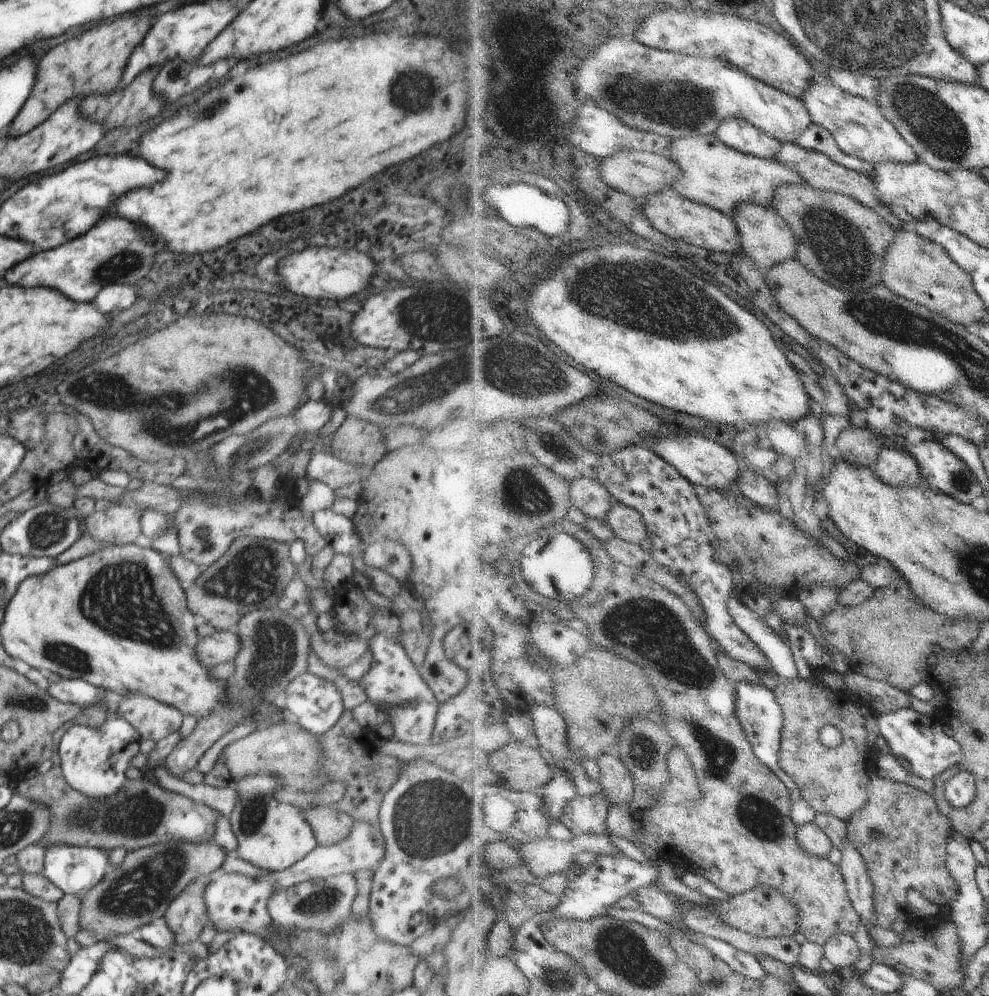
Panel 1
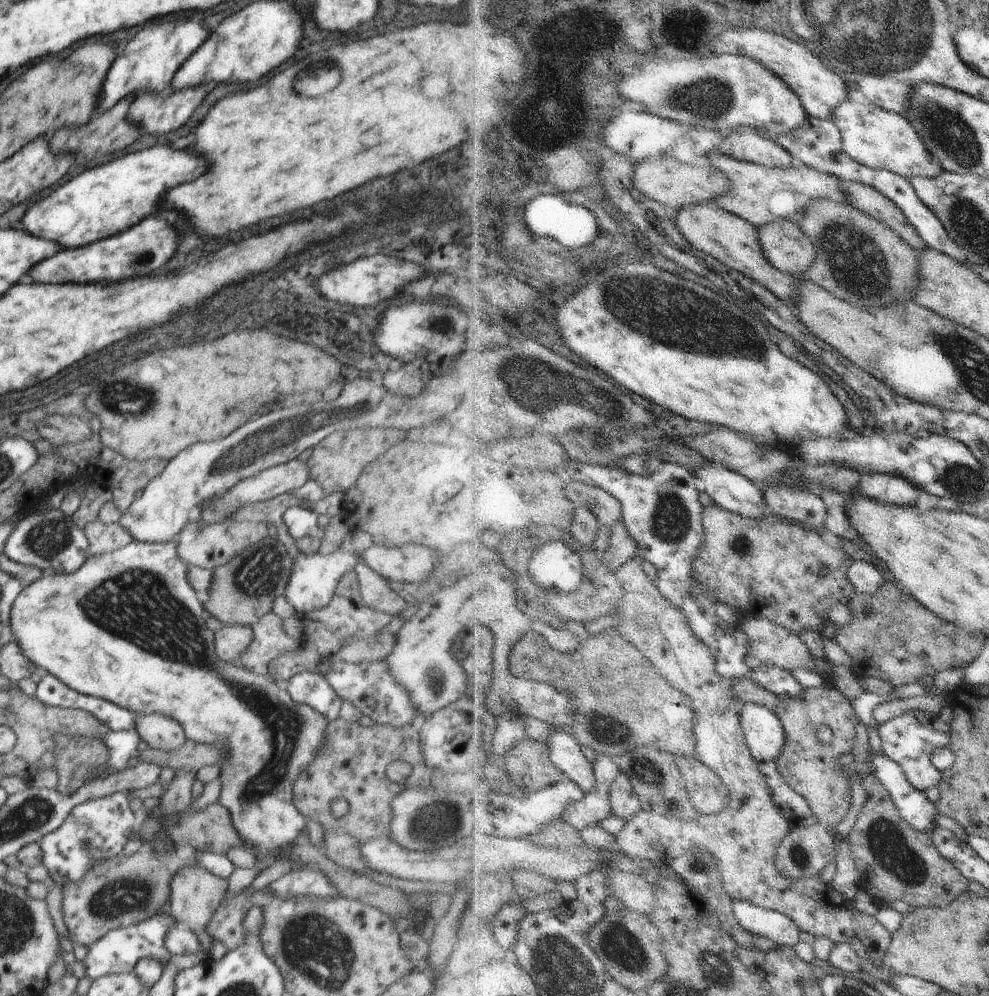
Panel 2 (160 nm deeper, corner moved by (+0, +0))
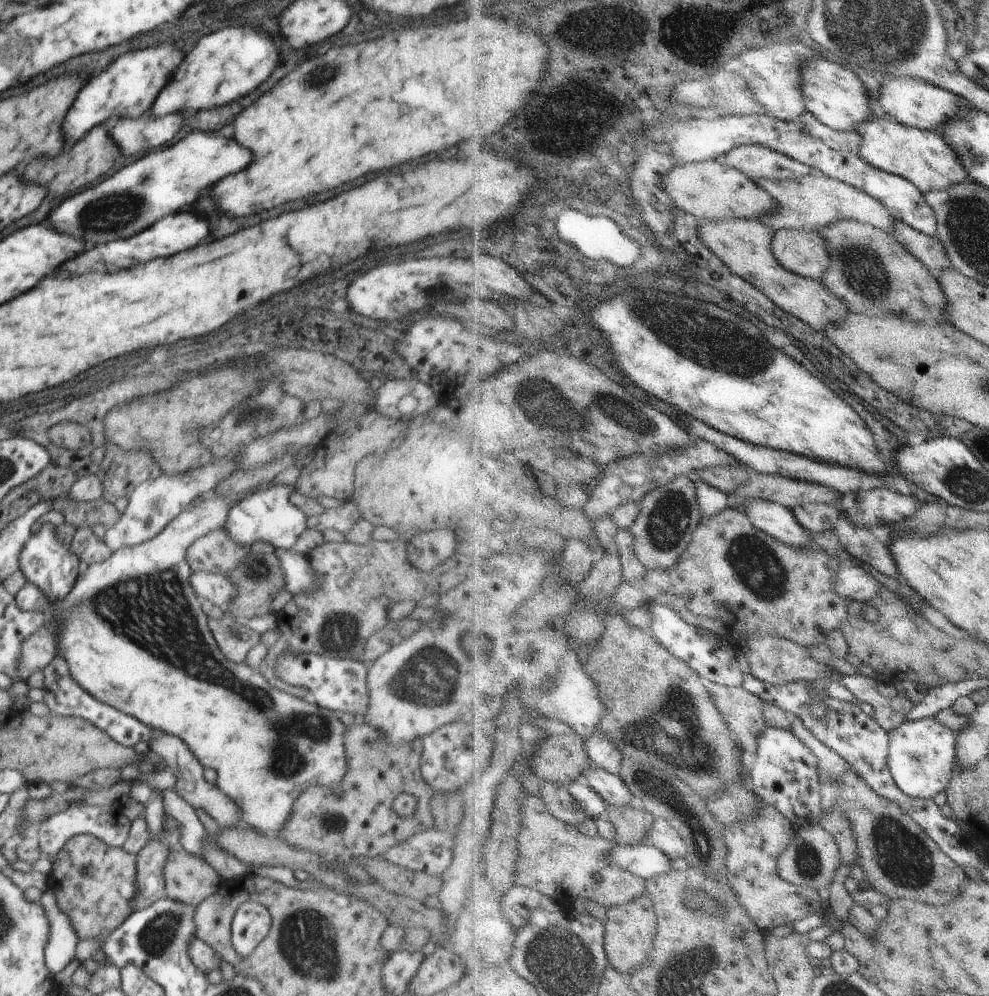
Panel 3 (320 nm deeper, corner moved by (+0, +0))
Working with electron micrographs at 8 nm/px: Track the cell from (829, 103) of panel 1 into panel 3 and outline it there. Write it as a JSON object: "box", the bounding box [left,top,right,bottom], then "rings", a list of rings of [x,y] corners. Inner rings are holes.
{"box":[858,116,973,193],"rings":[[[873,116],[858,130],[862,134],[863,157],[891,173],[896,173],[913,181],[923,193],[941,191],[953,184],[971,183],[973,178],[961,163],[957,152],[949,142],[936,131],[919,129],[909,124],[904,124],[896,118]]]}

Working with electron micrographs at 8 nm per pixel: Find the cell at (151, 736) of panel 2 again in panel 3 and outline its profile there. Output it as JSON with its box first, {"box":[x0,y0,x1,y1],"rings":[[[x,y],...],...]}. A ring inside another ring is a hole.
{"box":[148,732,254,830],"rings":[[[156,732],[155,738],[148,744],[150,751],[161,756],[165,760],[166,768],[174,772],[177,778],[174,789],[177,791],[178,796],[181,796],[190,806],[193,806],[195,810],[202,808],[206,814],[209,814],[218,822],[221,828],[235,829],[238,826],[244,826],[244,828],[254,830],[254,828],[244,825],[243,814],[239,811],[234,800],[228,799],[215,784],[208,783],[204,779],[202,764],[187,747],[187,744],[182,742],[180,737]]]}

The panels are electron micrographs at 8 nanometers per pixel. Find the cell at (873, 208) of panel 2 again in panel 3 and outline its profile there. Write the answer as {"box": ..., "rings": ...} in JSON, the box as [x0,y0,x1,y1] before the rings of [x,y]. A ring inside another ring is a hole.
{"box":[894,220,954,279],"rings":[[[899,220],[894,236],[906,245],[929,272],[938,279],[945,270],[954,268],[943,244],[937,237],[916,230],[904,220]]]}

